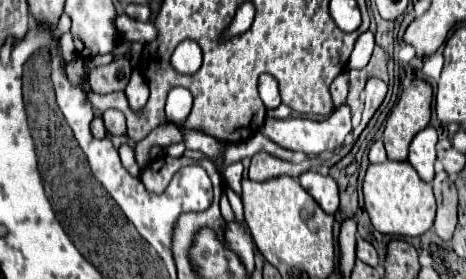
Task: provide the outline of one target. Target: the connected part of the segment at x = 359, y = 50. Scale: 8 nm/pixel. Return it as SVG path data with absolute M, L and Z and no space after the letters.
M360 34L348 60L348 69L364 68L372 56L372 50L374 50L374 34Z

